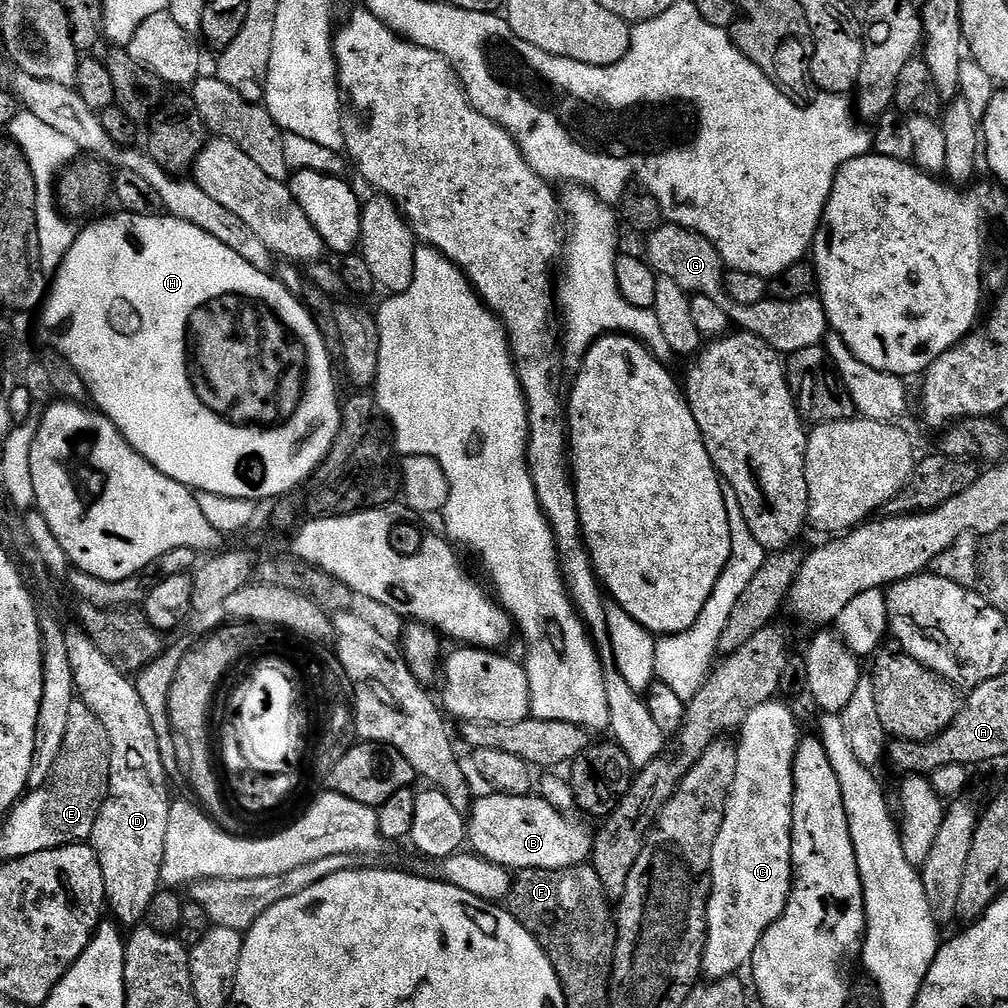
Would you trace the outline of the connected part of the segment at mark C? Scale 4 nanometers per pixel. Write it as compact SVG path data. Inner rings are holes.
M769 702L750 710L746 722L738 729L740 740L736 744L738 754L738 774L734 774L734 786L728 792L726 810L722 818L722 830L718 830L718 838L714 842L714 854L712 855L712 891L708 894L708 933L704 943L704 963L702 972L709 981L721 980L727 976L735 976L741 970L740 967L751 961L758 942L766 934L768 927L784 912L788 896L792 893L792 803L794 802L794 754L802 739L802 731L796 725L796 716L784 704Z

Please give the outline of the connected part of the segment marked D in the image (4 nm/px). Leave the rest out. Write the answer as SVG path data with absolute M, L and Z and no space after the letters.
M79 627L67 629L66 654L70 654L70 670L74 674L78 699L90 706L94 714L98 714L98 722L106 726L106 734L110 738L108 797L98 814L98 822L94 822L90 843L102 866L106 904L110 912L116 915L115 923L136 926L147 917L150 898L154 898L154 894L162 888L160 871L166 850L166 822L170 822L170 806L173 802L173 797L168 796L170 778L164 772L162 754L158 754L158 738L154 738L154 725L150 722L150 714L146 714L146 706L142 706L142 698L138 698L135 683L120 672Z

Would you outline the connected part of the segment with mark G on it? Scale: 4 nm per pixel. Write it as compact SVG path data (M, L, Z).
M671 222L661 223L659 228L653 232L647 233L648 253L646 259L652 265L657 276L665 276L678 282L678 286L682 286L682 290L692 296L705 296L714 302L718 302L718 306L722 306L722 310L726 310L729 321L739 331L750 332L755 336L762 338L771 348L781 354L791 354L798 350L806 350L807 348L817 347L828 335L830 329L828 327L828 319L826 318L826 310L824 304L815 295L806 298L798 298L797 300L774 300L765 298L762 302L758 302L754 306L742 306L738 302L734 302L734 298L730 298L724 290L724 277L726 275L726 265L720 256L720 249L712 241L704 236L699 236L697 232L691 232L689 228L682 228L678 224Z

